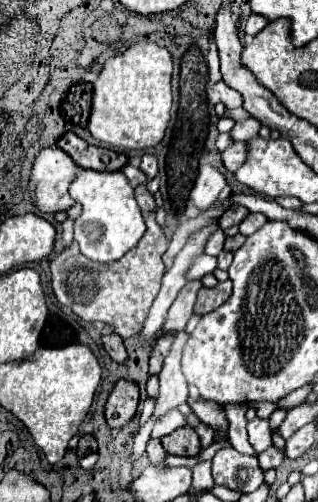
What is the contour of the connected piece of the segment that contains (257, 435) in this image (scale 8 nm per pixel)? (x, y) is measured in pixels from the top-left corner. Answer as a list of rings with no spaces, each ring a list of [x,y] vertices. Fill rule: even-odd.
[[[254,418],[252,422],[248,422],[248,438],[250,438],[250,444],[256,448],[256,452],[264,452],[268,446],[272,446],[268,420]]]

